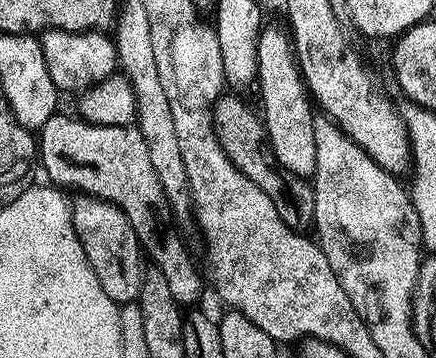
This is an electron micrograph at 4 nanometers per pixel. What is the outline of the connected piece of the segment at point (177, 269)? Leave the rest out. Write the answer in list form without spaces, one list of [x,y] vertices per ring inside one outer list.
[[[55,115],[43,123],[39,130],[39,165],[45,168],[45,173],[54,186],[69,191],[69,188],[78,189],[78,194],[86,197],[97,197],[101,201],[111,203],[127,215],[135,235],[139,239],[141,248],[152,268],[158,269],[167,279],[167,286],[179,303],[193,301],[201,293],[201,275],[181,239],[178,226],[173,220],[173,211],[169,208],[169,200],[155,175],[155,167],[151,167],[151,154],[147,151],[147,143],[143,139],[140,129],[133,125],[107,127],[106,125],[92,125],[84,119],[61,117]]]

